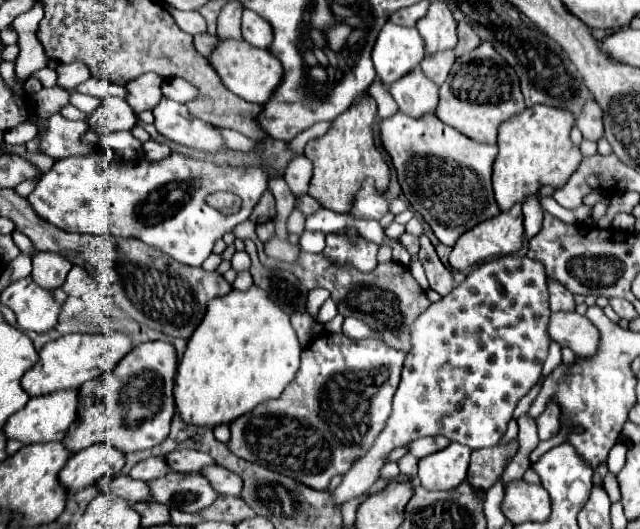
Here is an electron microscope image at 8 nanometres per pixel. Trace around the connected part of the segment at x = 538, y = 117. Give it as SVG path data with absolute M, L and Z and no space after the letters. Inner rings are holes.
M536 104L532 108L526 108L522 114L512 116L500 124L500 128L498 128L498 150L500 152L494 162L494 174L492 174L494 196L496 196L500 210L506 212L516 202L522 202L528 194L534 194L544 184L550 184L554 188L560 188L566 184L566 180L570 178L570 174L578 168L578 164L582 160L578 146L574 146L570 140L572 126L574 126L574 116L570 110L554 108L554 106L546 106L546 104Z

